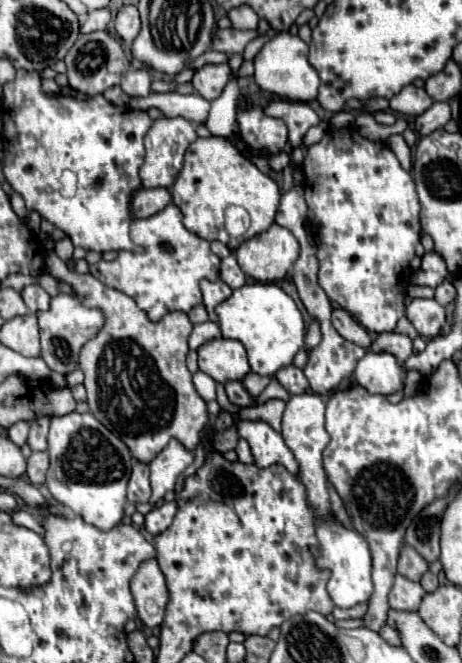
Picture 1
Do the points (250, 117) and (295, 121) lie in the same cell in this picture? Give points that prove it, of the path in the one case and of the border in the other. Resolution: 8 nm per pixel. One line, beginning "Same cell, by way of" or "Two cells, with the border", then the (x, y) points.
Two cells, with the border (265, 108), (266, 115), (282, 119), (288, 128), (288, 140), (283, 152)

